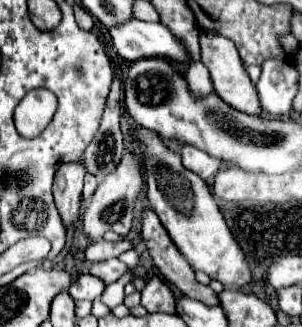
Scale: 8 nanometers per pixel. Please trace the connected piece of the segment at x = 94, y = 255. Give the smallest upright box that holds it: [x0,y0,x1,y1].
[86,239,134,263]

